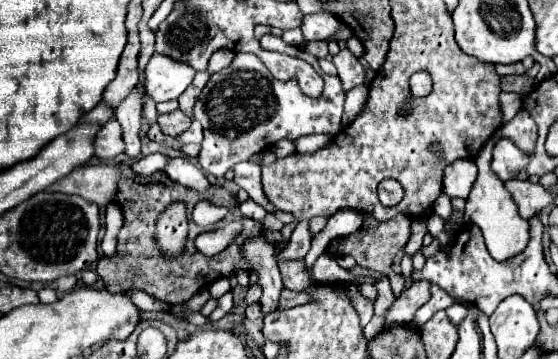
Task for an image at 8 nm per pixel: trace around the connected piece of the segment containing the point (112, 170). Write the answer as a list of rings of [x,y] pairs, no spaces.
[[[98,164],[98,166],[80,166],[72,170],[72,174],[64,176],[60,182],[56,182],[50,190],[60,192],[72,192],[88,202],[98,204],[100,210],[106,210],[106,204],[116,198],[118,178],[122,176],[122,170],[114,164]]]

